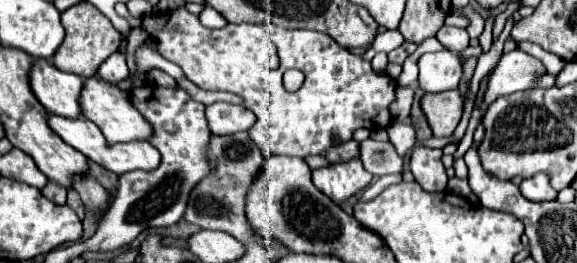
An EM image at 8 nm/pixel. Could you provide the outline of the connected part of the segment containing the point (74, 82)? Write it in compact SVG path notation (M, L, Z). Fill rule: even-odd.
M39 58L33 62L29 80L33 94L37 94L37 100L51 114L61 114L63 118L81 118L79 94L83 78L61 72L47 60Z

